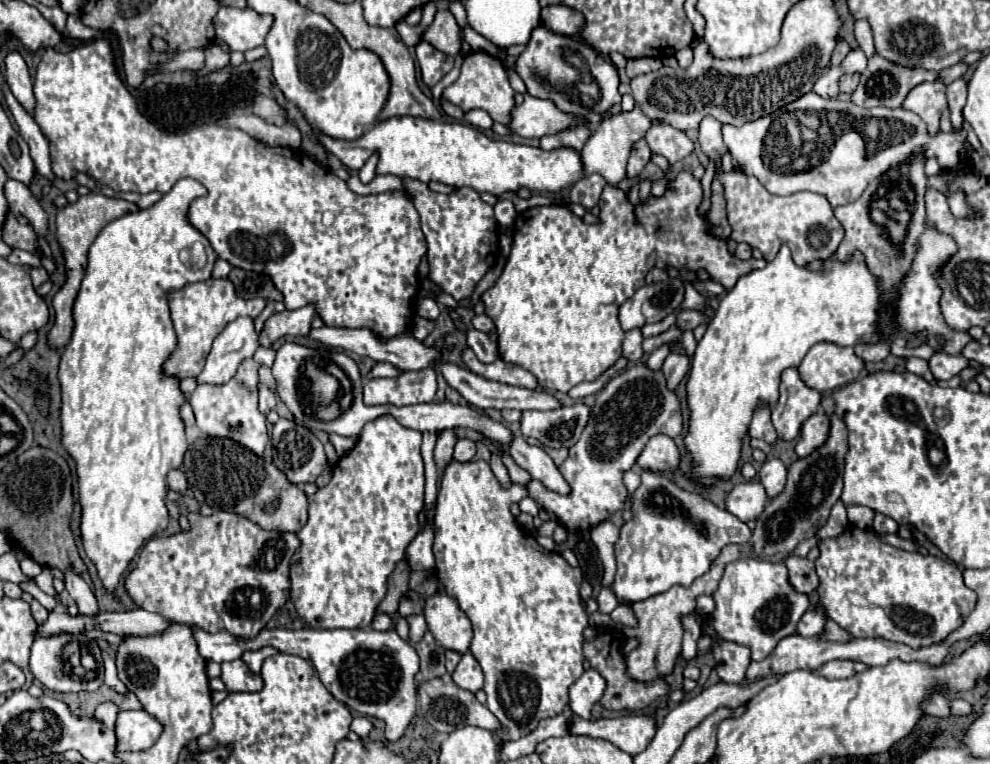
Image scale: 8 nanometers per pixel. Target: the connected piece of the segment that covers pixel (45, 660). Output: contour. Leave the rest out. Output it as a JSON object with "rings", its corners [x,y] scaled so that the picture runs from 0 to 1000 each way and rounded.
{"rings":[[[49,832],[37,835],[31,846],[31,866],[29,874],[33,885],[56,906],[80,906],[84,898],[74,893],[68,882],[64,882],[64,846],[72,838],[72,832]]]}

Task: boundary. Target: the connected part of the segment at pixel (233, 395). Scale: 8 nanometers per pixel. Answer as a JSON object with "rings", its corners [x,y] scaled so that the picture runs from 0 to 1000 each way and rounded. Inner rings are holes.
{"rings":[[[245,471],[241,479],[239,490],[235,497],[227,503],[201,503],[193,518],[191,529],[197,539],[199,558],[205,568],[209,571],[229,571],[233,576],[239,576],[241,581],[249,584],[254,592],[260,597],[266,594],[268,581],[272,576],[270,558],[268,558],[268,545],[260,537],[260,516],[258,516],[258,503],[262,497],[260,492],[260,476],[256,471]]]}

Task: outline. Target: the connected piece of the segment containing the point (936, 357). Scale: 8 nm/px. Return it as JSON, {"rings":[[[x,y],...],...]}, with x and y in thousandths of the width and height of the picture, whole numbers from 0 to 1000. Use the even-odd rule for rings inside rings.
{"rings":[[[955,461],[942,463],[938,471],[938,482],[946,497],[961,497],[963,492],[969,492],[971,484],[979,479],[979,471],[973,466],[959,466]]]}

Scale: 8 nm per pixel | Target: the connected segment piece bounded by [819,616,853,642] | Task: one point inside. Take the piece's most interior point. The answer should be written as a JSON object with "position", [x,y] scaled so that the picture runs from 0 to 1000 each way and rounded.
{"position":[840,826]}

